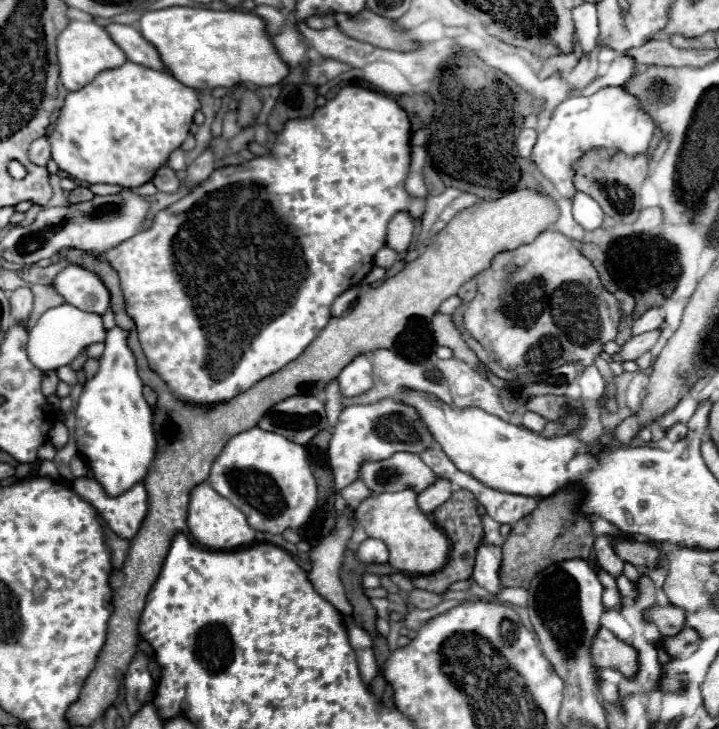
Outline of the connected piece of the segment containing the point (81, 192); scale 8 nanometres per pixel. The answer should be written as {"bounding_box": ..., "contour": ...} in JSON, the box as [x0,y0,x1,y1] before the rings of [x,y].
{"bounding_box":[69,186,94,203],"contour":[[[79,186],[72,190],[69,194],[70,203],[79,203],[84,201],[89,201],[94,197],[94,194],[87,188]]]}

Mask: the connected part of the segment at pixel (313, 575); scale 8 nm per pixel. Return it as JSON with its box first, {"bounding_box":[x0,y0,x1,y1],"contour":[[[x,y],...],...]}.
{"bounding_box":[308,517,352,617],"contour":[[[338,517],[338,523],[330,535],[326,535],[312,551],[312,571],[308,573],[314,589],[330,601],[344,617],[352,615],[352,605],[344,595],[338,569],[348,547],[352,525],[348,517]]]}

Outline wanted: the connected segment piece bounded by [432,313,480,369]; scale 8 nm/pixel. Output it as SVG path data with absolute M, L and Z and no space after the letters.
M436 313L432 317L432 329L434 329L434 339L438 345L450 347L454 351L454 357L466 361L470 367L474 369L480 367L480 359L476 359L476 353L468 347L468 343L464 343L464 337L460 335L460 327L452 323L452 315Z

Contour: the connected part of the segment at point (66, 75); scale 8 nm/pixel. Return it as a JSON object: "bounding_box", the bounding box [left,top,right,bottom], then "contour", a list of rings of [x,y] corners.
{"bounding_box":[58,21,126,91],"contour":[[[70,21],[70,25],[58,35],[58,61],[60,61],[60,81],[68,91],[78,91],[88,85],[100,71],[114,69],[126,63],[124,51],[108,39],[108,31],[96,21]]]}

